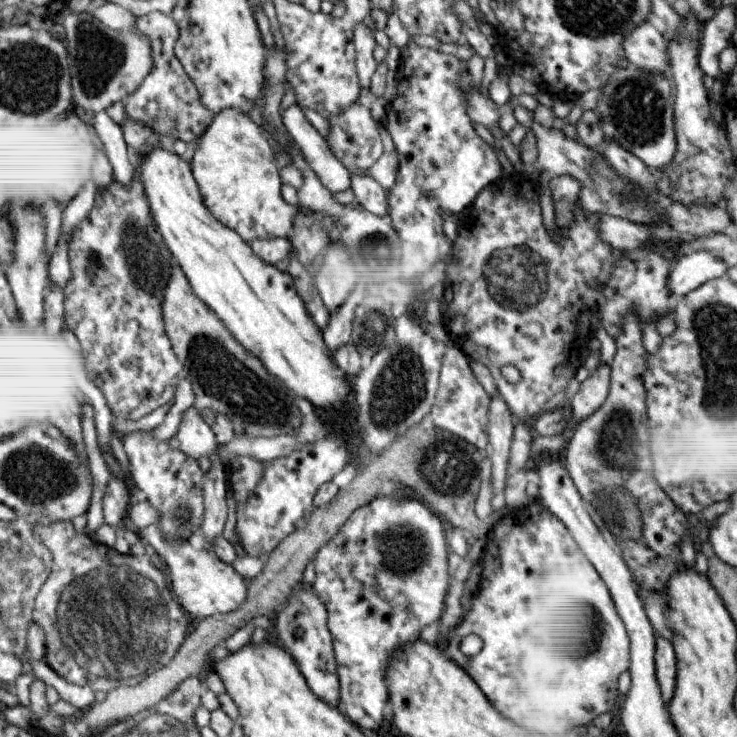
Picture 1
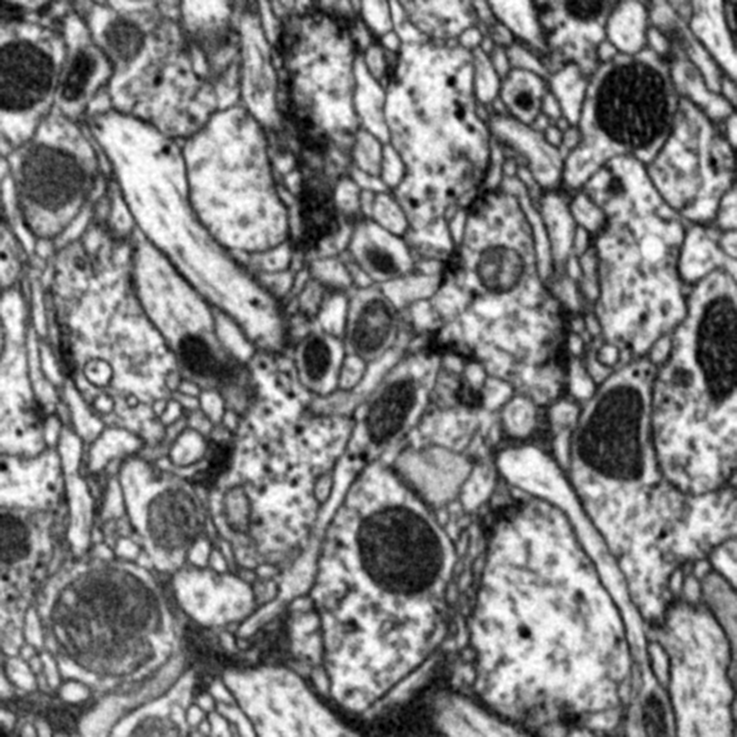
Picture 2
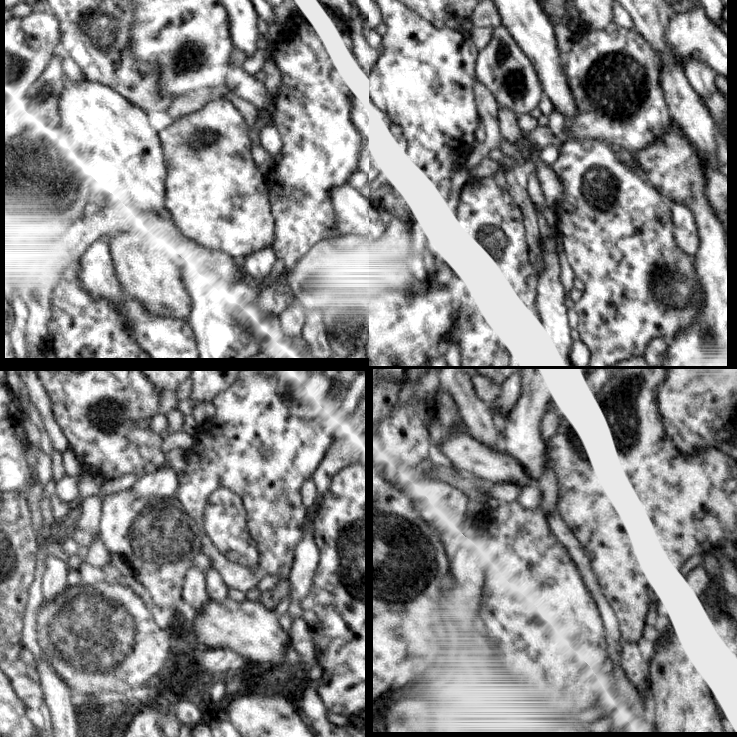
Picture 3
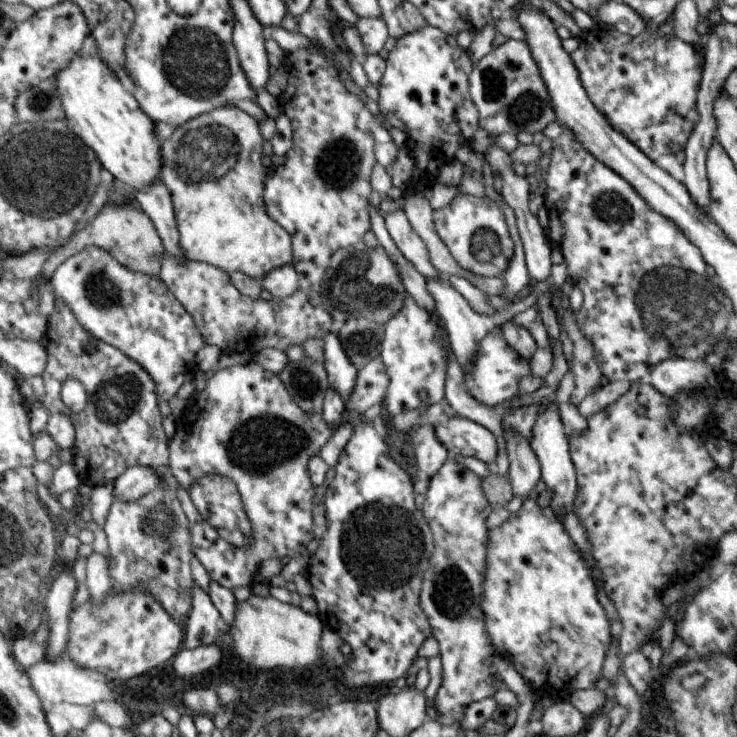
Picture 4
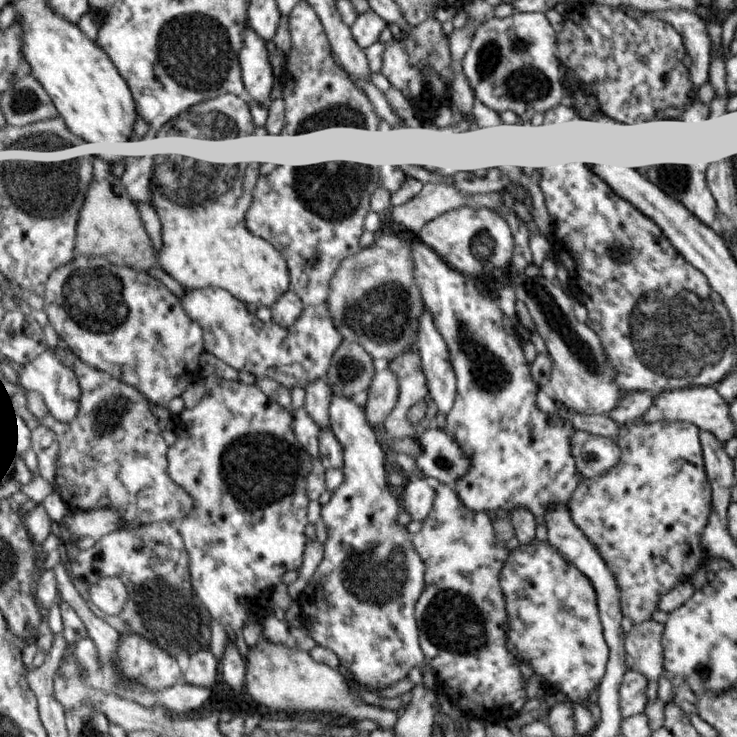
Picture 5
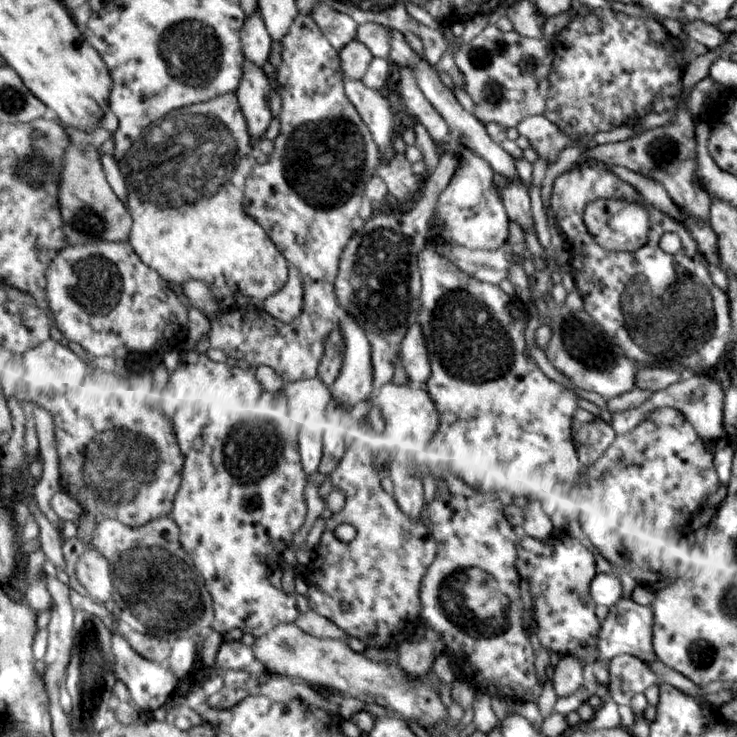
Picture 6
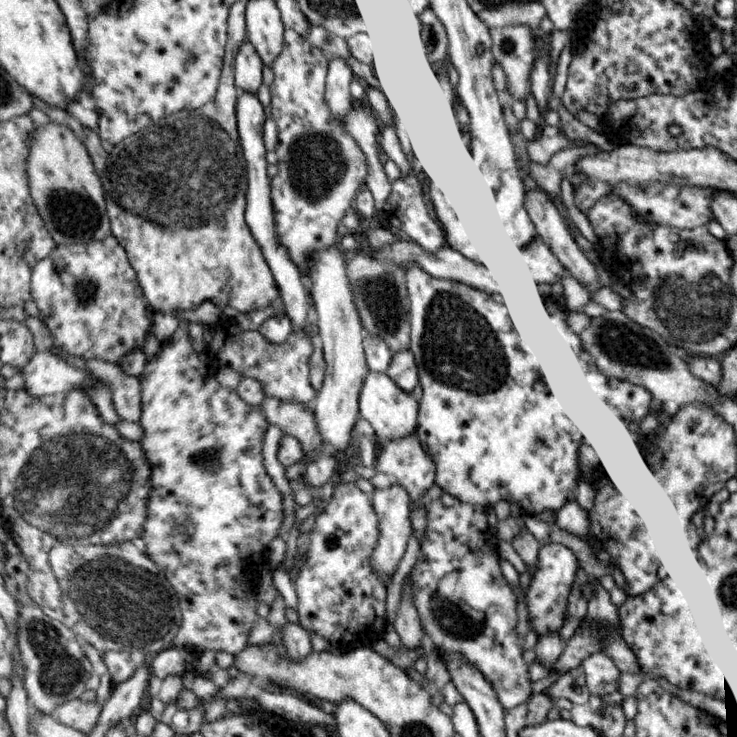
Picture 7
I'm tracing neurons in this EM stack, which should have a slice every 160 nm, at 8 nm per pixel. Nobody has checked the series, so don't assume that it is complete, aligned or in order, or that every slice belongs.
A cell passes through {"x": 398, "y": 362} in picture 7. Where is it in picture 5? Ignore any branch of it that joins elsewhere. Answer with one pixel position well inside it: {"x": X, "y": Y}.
{"x": 433, "y": 354}

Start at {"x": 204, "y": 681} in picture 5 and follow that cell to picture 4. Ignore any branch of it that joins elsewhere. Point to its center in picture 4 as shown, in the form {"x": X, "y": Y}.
{"x": 204, "y": 625}

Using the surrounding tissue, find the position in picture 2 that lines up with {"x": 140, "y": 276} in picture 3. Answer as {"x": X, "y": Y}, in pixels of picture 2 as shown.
{"x": 145, "y": 272}

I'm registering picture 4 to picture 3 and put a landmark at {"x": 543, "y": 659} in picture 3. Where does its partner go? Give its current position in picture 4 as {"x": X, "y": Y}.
{"x": 542, "y": 653}

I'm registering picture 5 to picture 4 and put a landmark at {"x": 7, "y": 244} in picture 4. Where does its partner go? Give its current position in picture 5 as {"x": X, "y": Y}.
{"x": 8, "y": 252}

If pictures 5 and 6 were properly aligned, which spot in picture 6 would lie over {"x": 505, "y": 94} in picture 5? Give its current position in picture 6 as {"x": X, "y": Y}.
{"x": 502, "y": 115}

